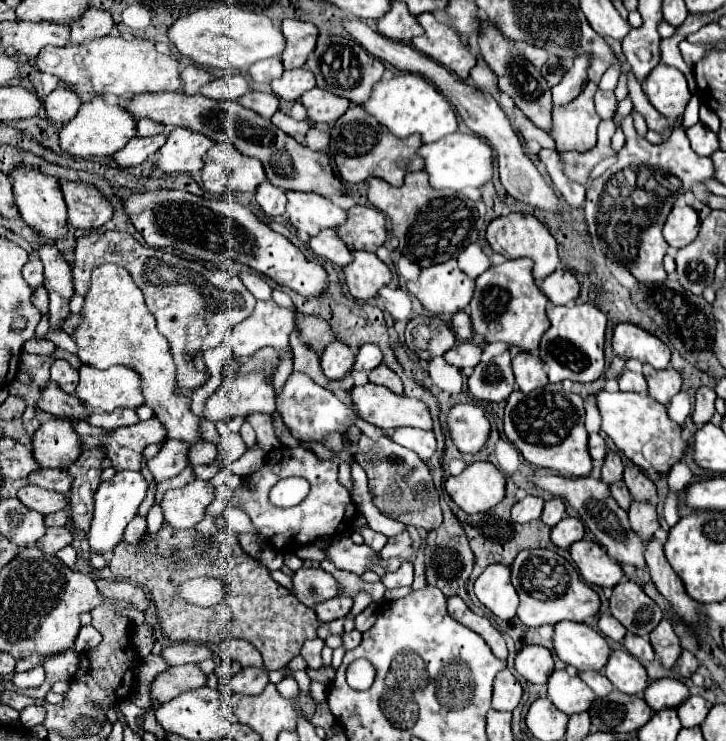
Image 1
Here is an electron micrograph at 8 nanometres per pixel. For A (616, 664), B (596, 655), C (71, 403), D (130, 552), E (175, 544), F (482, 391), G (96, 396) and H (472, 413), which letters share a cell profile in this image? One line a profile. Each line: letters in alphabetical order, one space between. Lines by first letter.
A
B
C
D E
F
G
H

